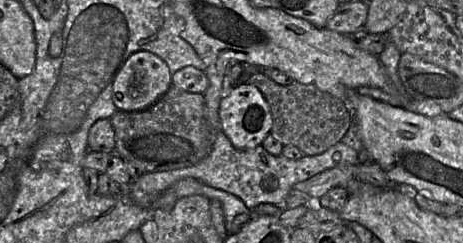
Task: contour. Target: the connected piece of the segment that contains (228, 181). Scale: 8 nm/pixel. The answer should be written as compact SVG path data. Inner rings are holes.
M222 130L216 133L212 149L207 157L198 163L198 169L209 167L216 182L206 184L226 191L239 198L249 210L263 203L279 206L295 184L305 181L335 166L358 165L358 153L341 141L319 155L303 155L300 159L289 159L283 155L272 155L262 145L252 149L235 148Z

